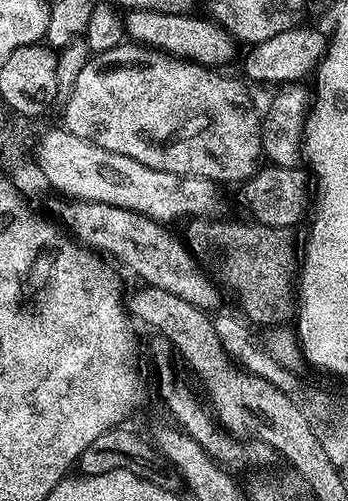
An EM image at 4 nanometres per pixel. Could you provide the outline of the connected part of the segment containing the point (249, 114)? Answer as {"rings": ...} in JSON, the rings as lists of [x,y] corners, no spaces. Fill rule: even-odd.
{"rings":[[[123,44],[103,54],[90,56],[87,63],[84,64],[84,68],[81,69],[80,76],[76,79],[76,88],[73,89],[72,98],[64,109],[64,115],[66,115],[65,129],[71,130],[76,136],[95,142],[100,148],[108,148],[108,152],[120,152],[124,156],[132,156],[132,160],[140,160],[140,164],[144,164],[150,170],[163,170],[195,178],[208,178],[218,184],[221,182],[238,184],[253,175],[260,166],[262,123],[259,111],[254,111],[254,106],[250,103],[249,92],[236,79],[225,78],[217,69],[201,66],[195,62],[187,62],[184,58],[176,58],[173,54],[152,50],[149,46]]]}

